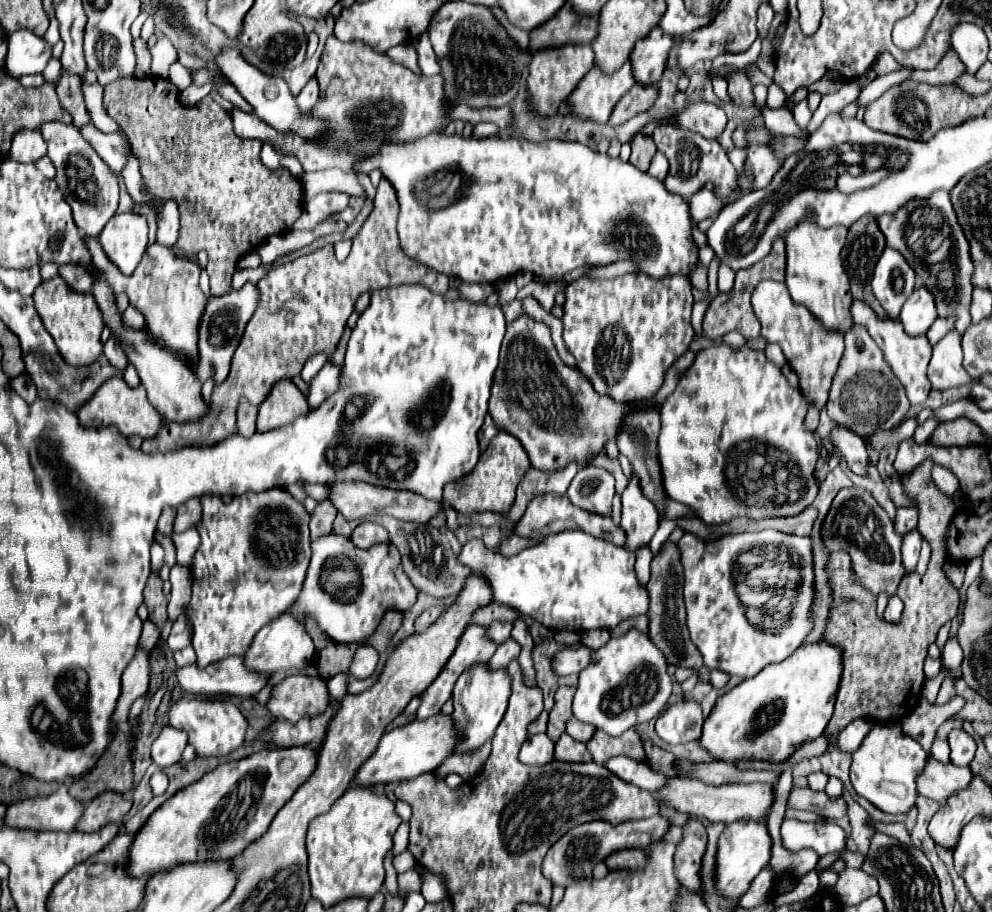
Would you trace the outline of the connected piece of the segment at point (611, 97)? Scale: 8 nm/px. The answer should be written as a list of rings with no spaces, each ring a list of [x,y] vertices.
[[[625,63],[617,73],[605,75],[599,67],[593,67],[577,85],[567,101],[573,101],[573,113],[579,119],[607,123],[617,101],[633,87],[631,65]]]

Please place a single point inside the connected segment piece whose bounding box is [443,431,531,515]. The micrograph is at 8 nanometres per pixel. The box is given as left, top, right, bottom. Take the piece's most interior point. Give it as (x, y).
(492, 485)

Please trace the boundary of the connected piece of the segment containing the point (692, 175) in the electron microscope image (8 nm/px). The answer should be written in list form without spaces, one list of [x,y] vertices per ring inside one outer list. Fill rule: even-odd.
[[[677,125],[671,127],[659,127],[653,131],[653,139],[657,149],[669,159],[669,175],[665,179],[665,187],[671,193],[681,195],[683,199],[689,199],[695,191],[699,191],[707,182],[715,185],[714,194],[717,197],[727,197],[741,187],[741,179],[737,169],[731,165],[727,153],[715,139],[705,139],[699,133],[685,133],[685,129],[677,129]]]

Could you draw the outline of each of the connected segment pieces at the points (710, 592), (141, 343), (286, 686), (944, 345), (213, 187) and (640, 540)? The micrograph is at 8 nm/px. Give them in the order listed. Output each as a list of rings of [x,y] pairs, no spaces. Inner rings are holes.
[[[767,529],[767,531],[755,533],[755,537],[749,535],[749,533],[743,533],[743,535],[725,535],[725,537],[719,537],[715,541],[705,541],[705,539],[697,537],[695,533],[685,533],[681,537],[681,541],[679,541],[679,547],[681,547],[681,563],[683,563],[683,569],[685,569],[685,591],[683,593],[685,593],[685,607],[687,607],[687,627],[689,627],[689,633],[691,633],[691,641],[701,651],[703,661],[705,661],[705,665],[709,665],[709,669],[721,669],[725,673],[741,675],[745,679],[747,677],[755,677],[763,667],[787,659],[801,645],[801,641],[805,639],[805,635],[811,629],[809,607],[811,607],[811,599],[813,599],[813,555],[811,555],[811,541],[809,541],[809,537],[787,535],[787,533],[781,533],[781,531]],[[739,537],[743,537],[743,549],[753,549],[757,545],[773,543],[773,545],[781,545],[781,547],[789,549],[791,553],[799,555],[801,579],[799,579],[799,585],[795,589],[797,595],[793,599],[793,611],[785,617],[781,629],[777,629],[775,633],[765,633],[761,629],[755,629],[749,623],[749,619],[745,617],[745,607],[743,607],[743,603],[737,597],[735,581],[733,581],[733,565],[735,565],[735,559],[739,557],[739,553],[743,553],[743,551],[737,551],[737,545],[735,545],[735,541]]]
[[[97,271],[97,283],[93,285],[93,295],[95,295],[95,299],[97,299],[97,303],[105,315],[105,323],[109,325],[111,333],[123,341],[127,361],[131,365],[135,365],[135,369],[139,371],[141,385],[147,389],[147,397],[153,403],[153,407],[167,421],[175,421],[175,423],[199,421],[199,419],[207,417],[211,413],[211,407],[209,407],[209,403],[205,403],[205,399],[201,395],[203,383],[199,381],[197,373],[187,363],[183,363],[179,357],[175,357],[167,347],[161,347],[159,343],[149,341],[143,331],[131,331],[131,329],[125,329],[121,325],[121,315],[115,309],[115,295],[113,295],[111,287],[107,287],[107,283],[103,281],[99,271]]]
[[[291,675],[275,685],[267,707],[271,715],[295,723],[325,713],[329,703],[329,689],[323,677]]]
[[[949,331],[935,347],[929,363],[929,381],[935,389],[947,389],[967,383],[971,377],[965,373],[961,365],[961,335],[957,331]]]
[[[121,77],[121,81],[113,81],[105,87],[103,105],[105,111],[117,121],[119,129],[127,133],[131,149],[139,157],[145,191],[151,193],[157,203],[173,199],[179,205],[181,231],[177,247],[185,253],[209,253],[207,273],[211,279],[211,295],[223,295],[231,291],[231,277],[241,255],[259,247],[267,237],[279,235],[281,231],[293,227],[295,219],[301,215],[301,183],[283,167],[275,171],[265,167],[261,161],[263,143],[257,139],[237,137],[233,133],[229,111],[217,105],[210,96],[196,105],[183,107],[179,95],[180,91],[169,79]]]
[[[629,477],[627,489],[621,495],[623,501],[623,519],[621,527],[627,533],[627,543],[625,547],[635,551],[637,547],[645,545],[651,541],[653,533],[659,527],[657,519],[657,509],[655,505],[641,493],[641,485],[637,477]]]

